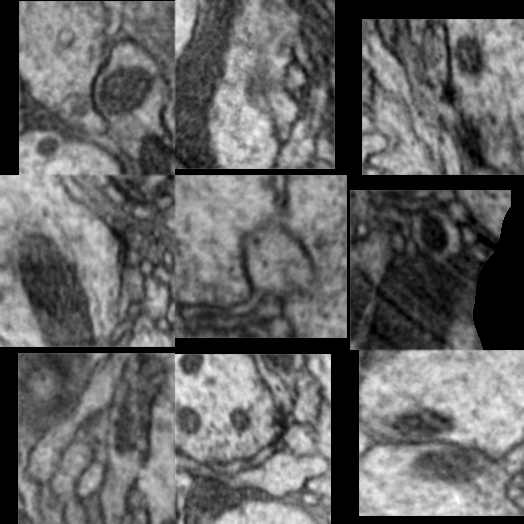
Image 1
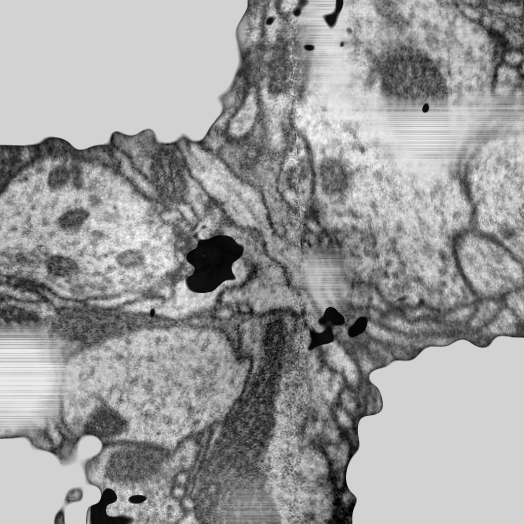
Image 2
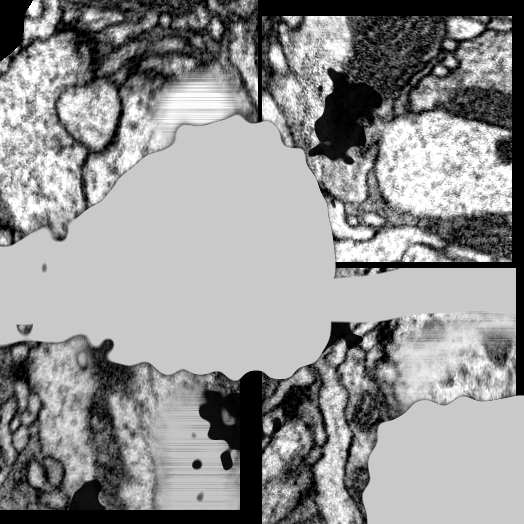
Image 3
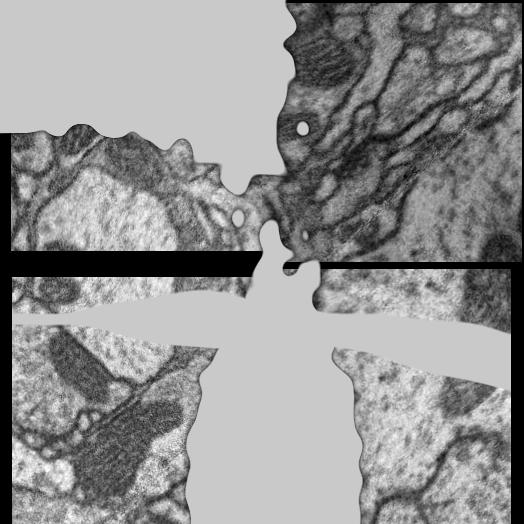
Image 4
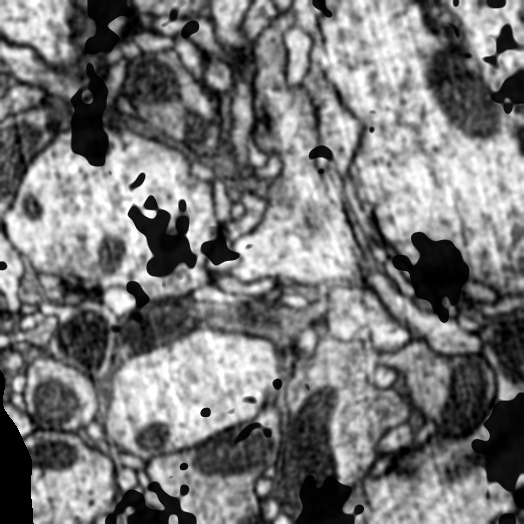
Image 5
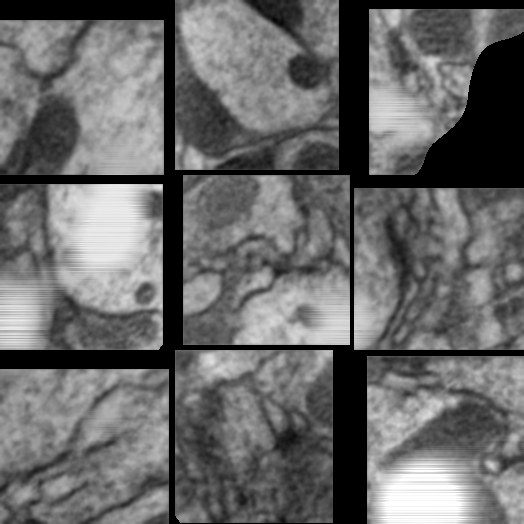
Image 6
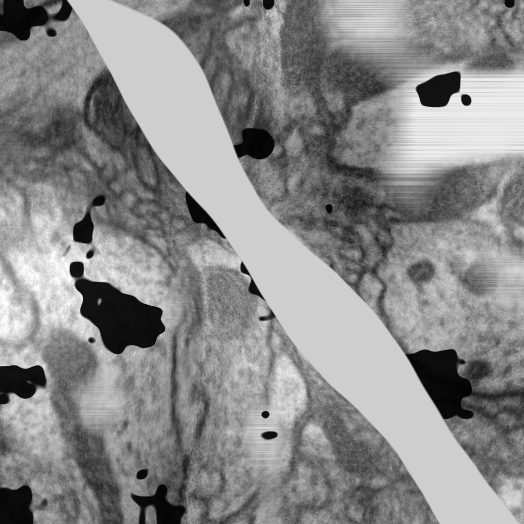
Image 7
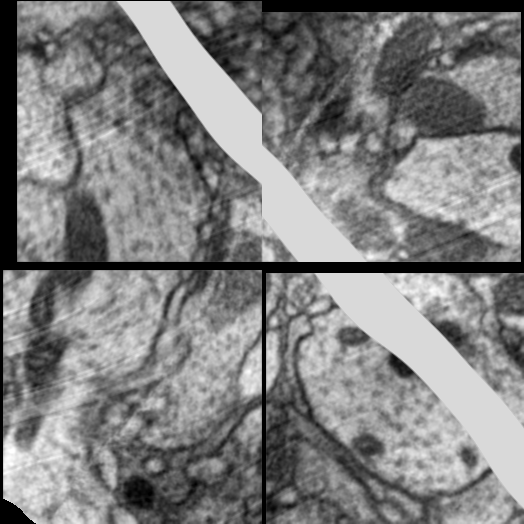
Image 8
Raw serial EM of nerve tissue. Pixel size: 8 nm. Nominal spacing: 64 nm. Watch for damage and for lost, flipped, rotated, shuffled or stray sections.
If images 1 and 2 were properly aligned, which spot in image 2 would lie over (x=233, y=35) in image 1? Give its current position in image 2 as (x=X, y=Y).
(x=284, y=376)

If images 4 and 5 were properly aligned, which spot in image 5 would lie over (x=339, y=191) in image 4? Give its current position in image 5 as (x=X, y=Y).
(x=283, y=146)

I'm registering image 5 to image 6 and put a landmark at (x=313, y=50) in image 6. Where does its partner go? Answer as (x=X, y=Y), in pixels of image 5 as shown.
(x=169, y=461)

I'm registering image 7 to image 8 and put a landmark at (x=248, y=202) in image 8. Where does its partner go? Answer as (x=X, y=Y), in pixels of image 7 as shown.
(x=199, y=243)

